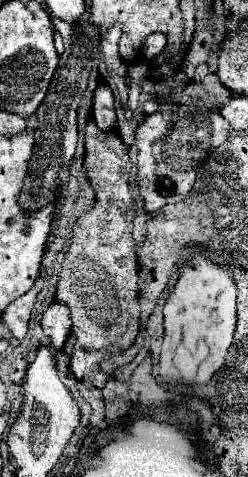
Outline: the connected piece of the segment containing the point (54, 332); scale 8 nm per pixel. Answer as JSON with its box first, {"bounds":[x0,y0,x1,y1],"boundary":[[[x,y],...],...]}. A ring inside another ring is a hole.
{"bounds":[41,300,71,350],"boundary":[[[53,300],[41,318],[41,328],[43,332],[51,338],[51,346],[55,350],[61,350],[69,332],[71,332],[71,316],[69,316],[69,306],[65,302]]]}

